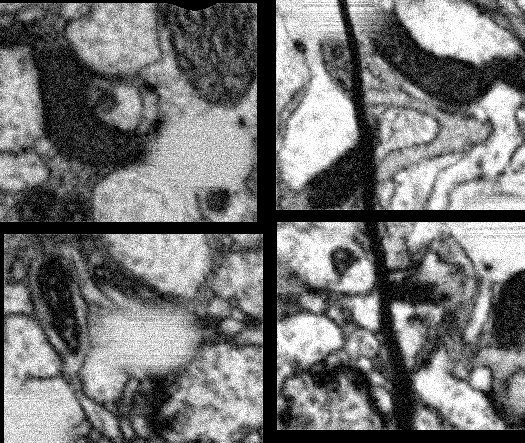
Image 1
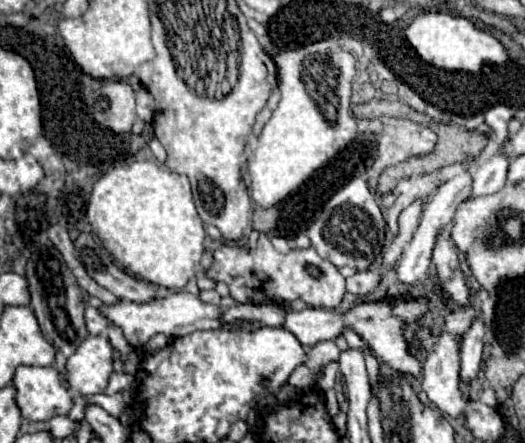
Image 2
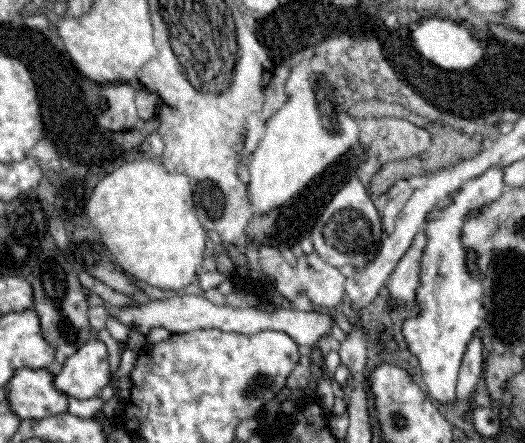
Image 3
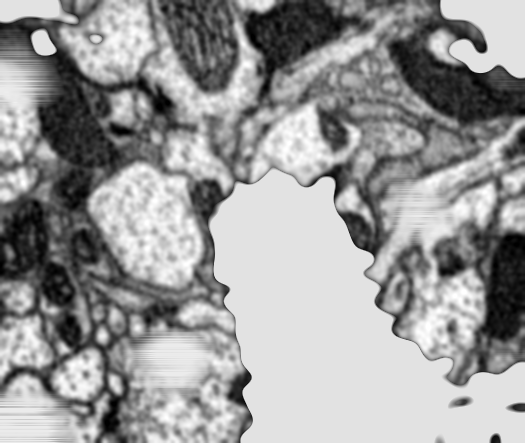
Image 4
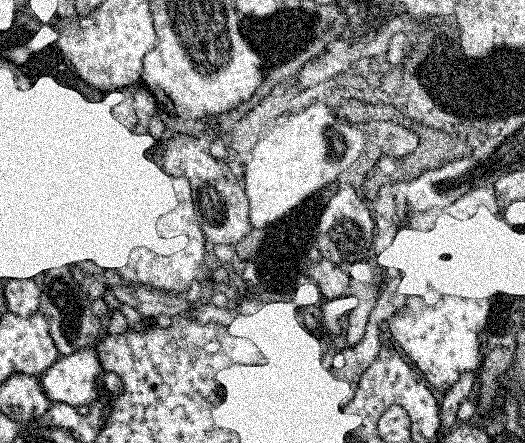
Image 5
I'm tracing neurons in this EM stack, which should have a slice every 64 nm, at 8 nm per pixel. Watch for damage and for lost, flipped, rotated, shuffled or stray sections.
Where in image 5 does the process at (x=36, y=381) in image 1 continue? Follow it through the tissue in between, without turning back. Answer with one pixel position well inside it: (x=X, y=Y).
(x=21, y=398)

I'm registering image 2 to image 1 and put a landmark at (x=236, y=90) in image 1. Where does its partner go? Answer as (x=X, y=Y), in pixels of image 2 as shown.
(x=226, y=89)

